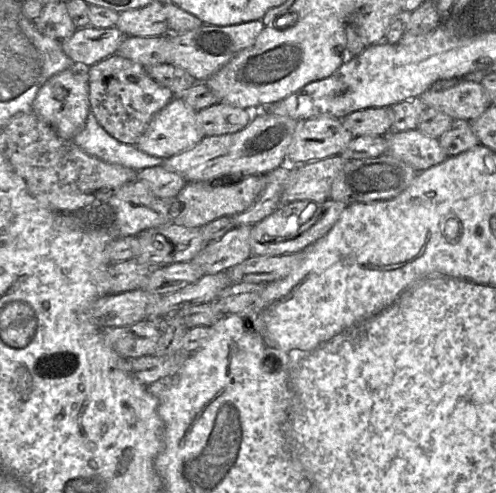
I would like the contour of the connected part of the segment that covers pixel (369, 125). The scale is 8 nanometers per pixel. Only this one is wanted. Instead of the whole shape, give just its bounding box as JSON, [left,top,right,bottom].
[341,107,392,136]

